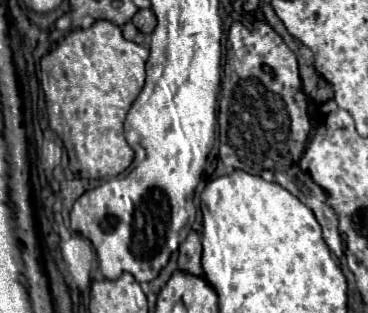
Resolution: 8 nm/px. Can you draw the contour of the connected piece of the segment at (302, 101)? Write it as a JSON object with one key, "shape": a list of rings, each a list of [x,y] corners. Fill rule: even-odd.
{"shape":[[[256,21],[252,31],[234,23],[229,29],[225,47],[227,59],[218,113],[222,163],[232,169],[260,175],[266,181],[270,181],[272,169],[272,179],[314,211],[326,245],[336,257],[342,257],[338,213],[326,203],[326,193],[298,167],[298,159],[306,147],[310,121],[306,113],[306,95],[298,77],[296,55],[286,47],[282,37],[262,21]],[[264,63],[272,67],[276,79],[260,71]]]}

